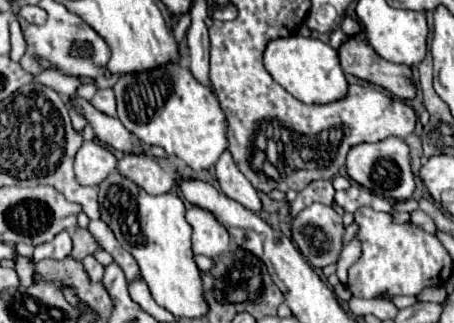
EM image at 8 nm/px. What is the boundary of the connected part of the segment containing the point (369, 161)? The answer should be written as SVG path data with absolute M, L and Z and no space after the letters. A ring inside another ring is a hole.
M387 137L377 143L359 143L351 147L347 161L347 175L361 187L393 201L407 201L415 189L415 175L409 165L409 147L399 137Z

